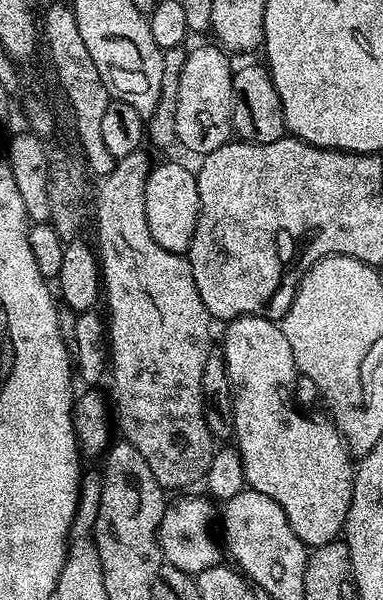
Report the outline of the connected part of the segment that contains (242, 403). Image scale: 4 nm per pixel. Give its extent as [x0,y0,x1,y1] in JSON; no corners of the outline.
[221,317,356,547]

